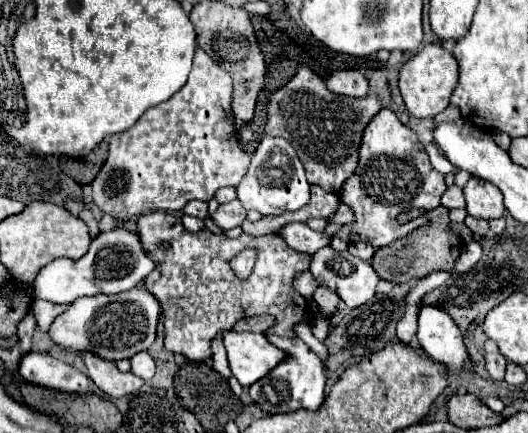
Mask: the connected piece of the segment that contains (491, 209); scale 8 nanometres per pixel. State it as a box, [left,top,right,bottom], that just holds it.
[463,178,505,220]

